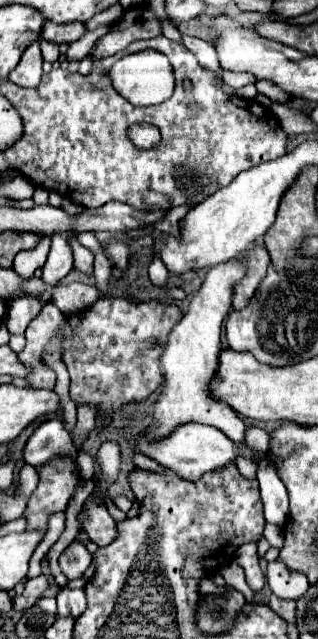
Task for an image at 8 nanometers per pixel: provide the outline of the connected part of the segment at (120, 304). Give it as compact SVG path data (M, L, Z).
M101 298L87 312L65 316L53 302L29 323L27 346L19 352L19 360L31 368L29 384L35 388L53 388L53 370L41 364L41 352L57 330L65 330L63 360L69 368L69 394L79 404L99 404L99 414L113 414L127 402L145 400L161 384L161 350L173 330L183 318L179 306L165 302L133 304L125 298Z

